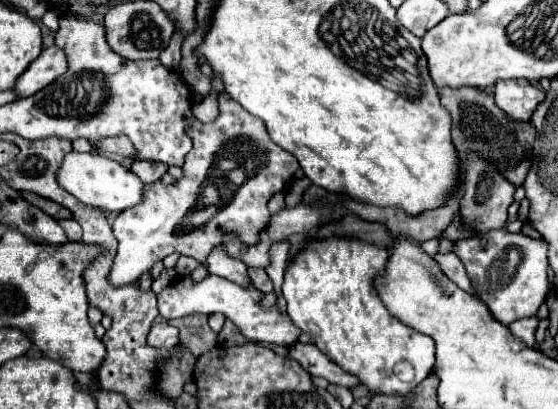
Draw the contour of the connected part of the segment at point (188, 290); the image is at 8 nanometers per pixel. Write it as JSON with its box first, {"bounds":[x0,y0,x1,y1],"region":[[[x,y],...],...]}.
{"bounds":[157,276,301,346],"region":[[[183,276],[183,278],[175,278],[161,294],[157,294],[157,308],[159,314],[165,320],[171,318],[181,318],[187,314],[207,314],[207,312],[221,312],[225,318],[229,318],[239,330],[241,334],[251,340],[251,342],[269,342],[269,344],[279,344],[279,346],[291,346],[299,340],[301,330],[279,312],[277,304],[271,308],[263,308],[261,306],[261,290],[257,290],[255,286],[243,288],[231,280],[225,280],[221,276],[207,276],[201,282],[191,280],[191,276]]]}

